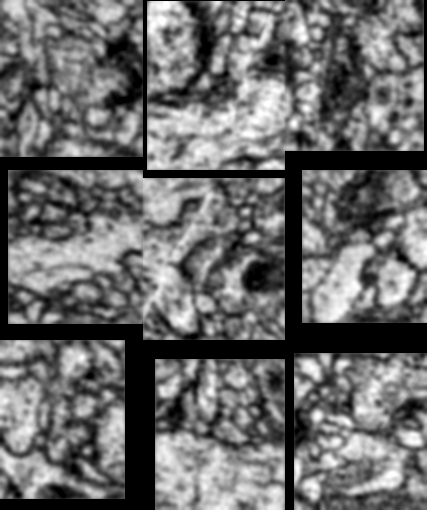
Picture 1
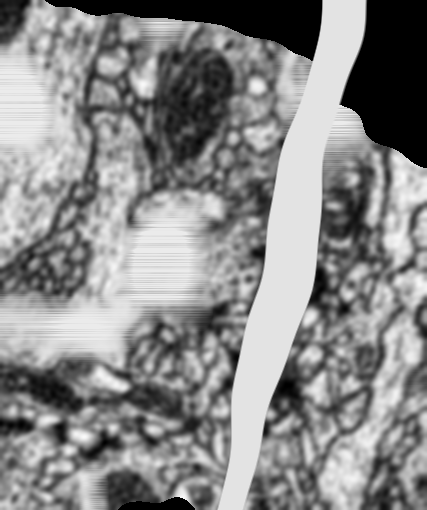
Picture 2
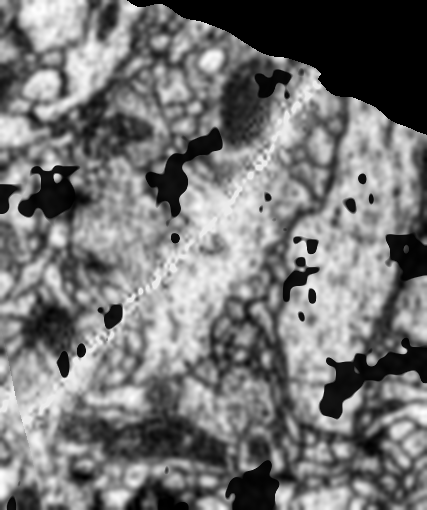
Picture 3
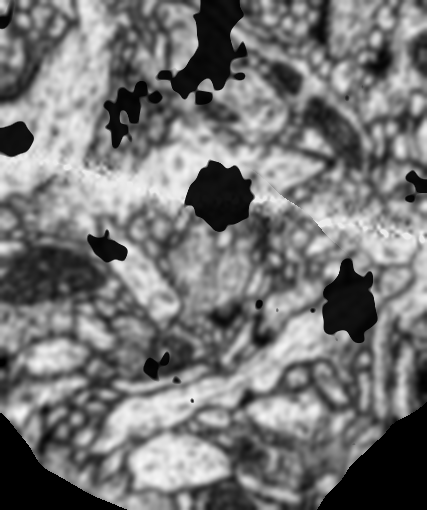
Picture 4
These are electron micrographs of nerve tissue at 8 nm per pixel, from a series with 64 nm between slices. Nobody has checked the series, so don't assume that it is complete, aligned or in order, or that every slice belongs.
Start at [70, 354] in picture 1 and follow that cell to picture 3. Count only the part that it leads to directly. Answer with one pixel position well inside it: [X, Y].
[368, 462]

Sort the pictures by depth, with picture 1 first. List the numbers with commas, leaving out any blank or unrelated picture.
1, 3, 2, 4

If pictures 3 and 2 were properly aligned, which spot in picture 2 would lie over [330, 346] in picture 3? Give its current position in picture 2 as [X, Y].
[0, 212]

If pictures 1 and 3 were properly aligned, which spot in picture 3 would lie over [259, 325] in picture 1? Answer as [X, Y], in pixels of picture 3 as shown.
[193, 93]

